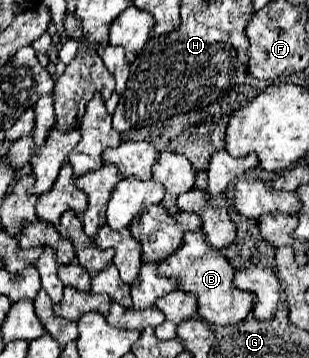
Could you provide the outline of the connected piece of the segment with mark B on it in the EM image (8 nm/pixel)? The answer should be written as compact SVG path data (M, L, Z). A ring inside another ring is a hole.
M186 232L182 246L158 264L158 274L178 280L178 290L190 292L198 300L198 316L212 328L230 326L242 322L254 308L254 298L250 292L240 292L232 286L234 270L220 254L220 250L206 244L202 232Z

